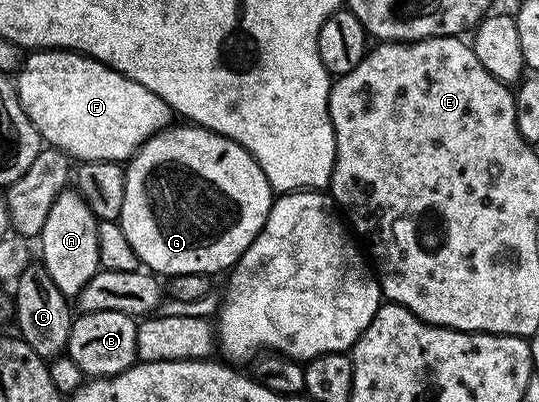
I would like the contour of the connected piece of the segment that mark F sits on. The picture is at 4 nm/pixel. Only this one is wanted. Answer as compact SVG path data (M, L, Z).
M34 49L23 58L22 70L17 72L18 100L28 113L32 125L40 133L43 144L56 147L71 160L91 163L112 161L125 164L158 131L164 131L172 123L170 106L152 89L144 89L136 81L124 77L116 69L78 51Z

